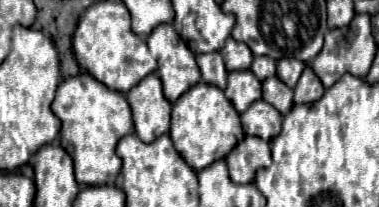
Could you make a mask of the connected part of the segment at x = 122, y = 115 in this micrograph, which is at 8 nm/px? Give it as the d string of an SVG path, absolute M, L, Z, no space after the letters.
M79 73L59 85L51 109L63 123L61 147L73 159L77 183L91 187L113 185L121 171L121 159L117 157L115 147L121 137L133 133L131 107L125 95L105 87L89 73Z

